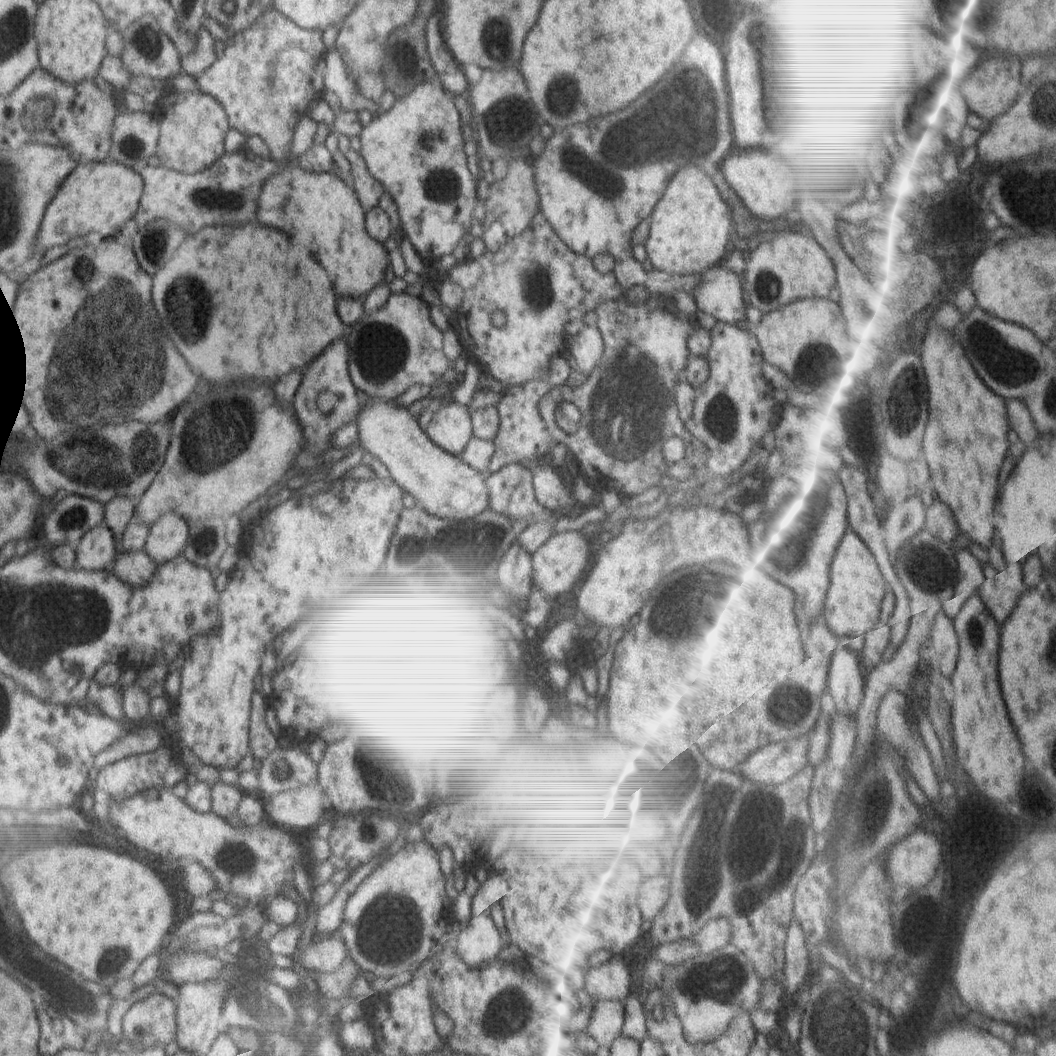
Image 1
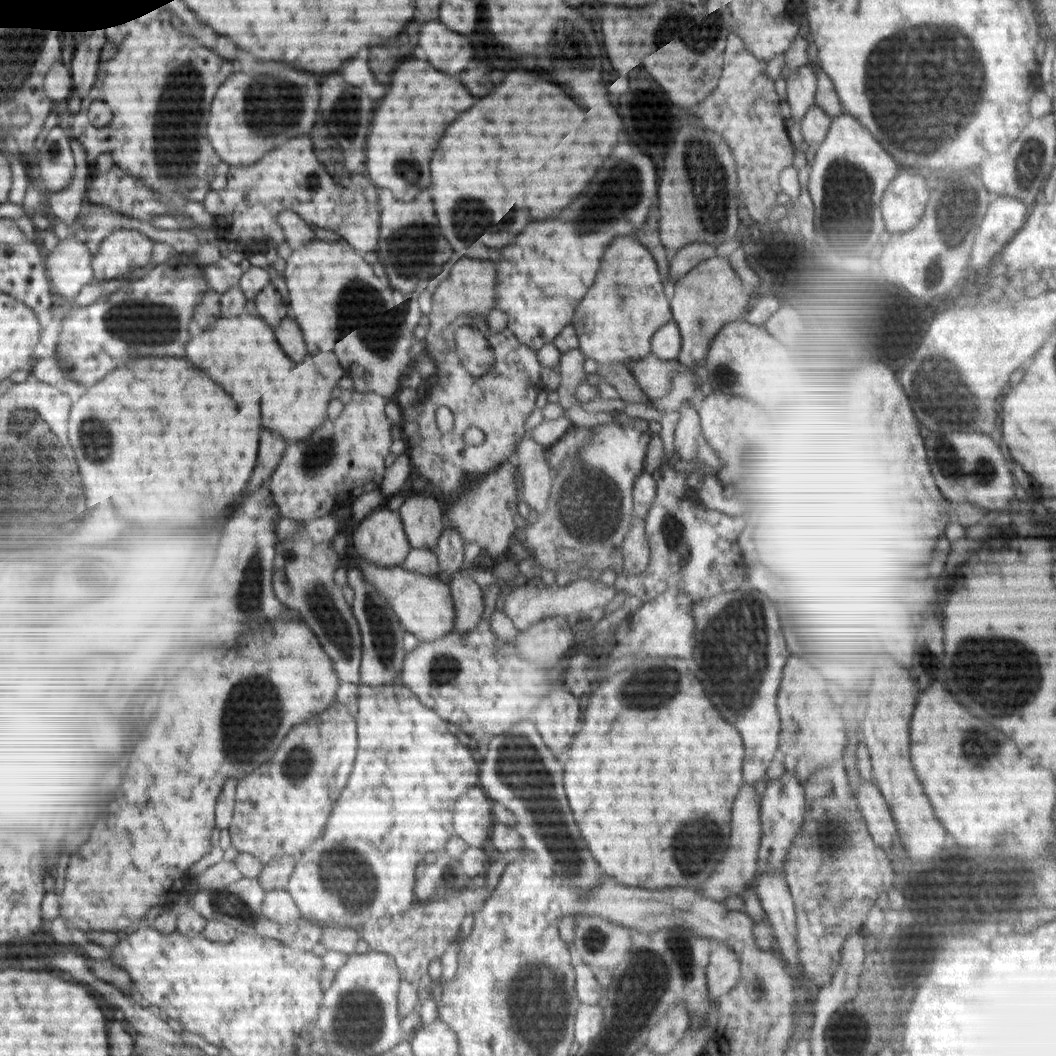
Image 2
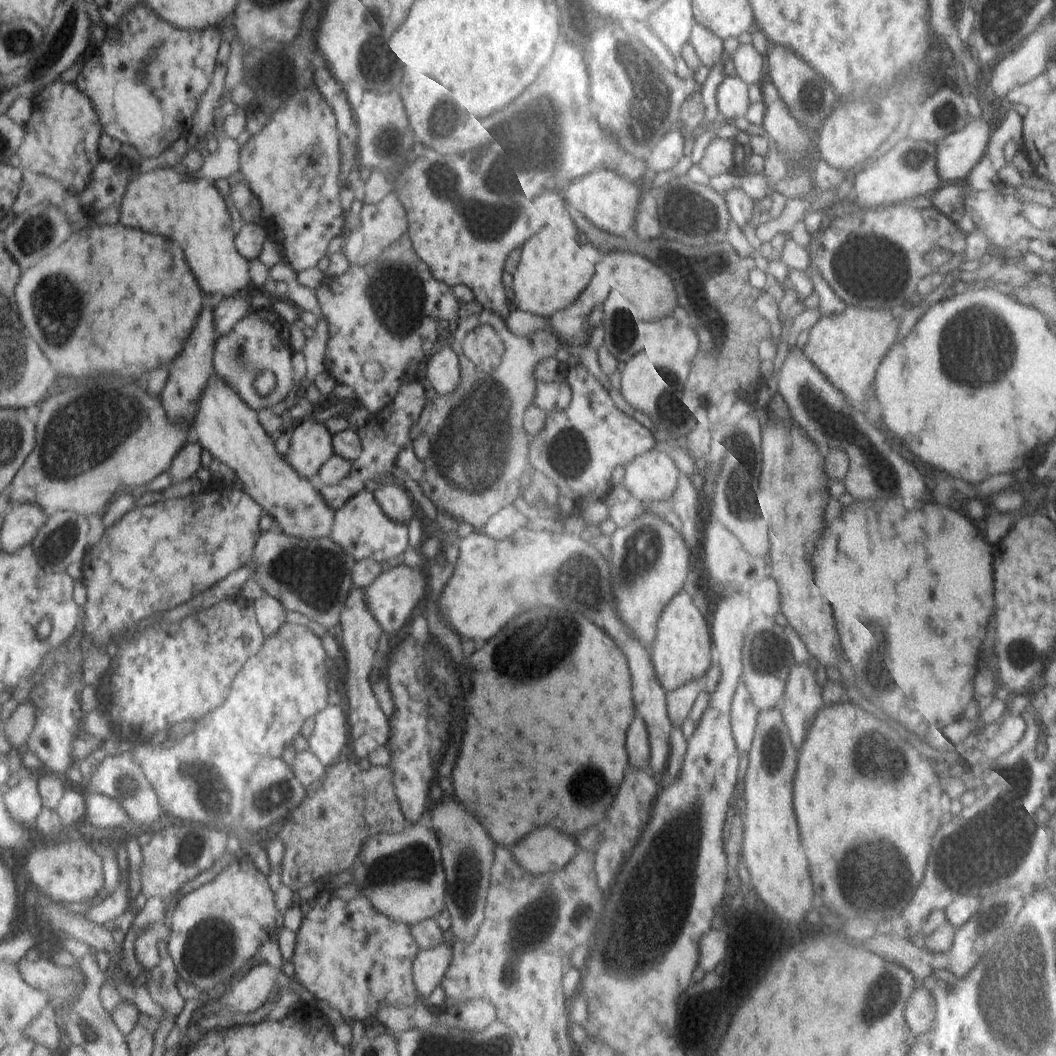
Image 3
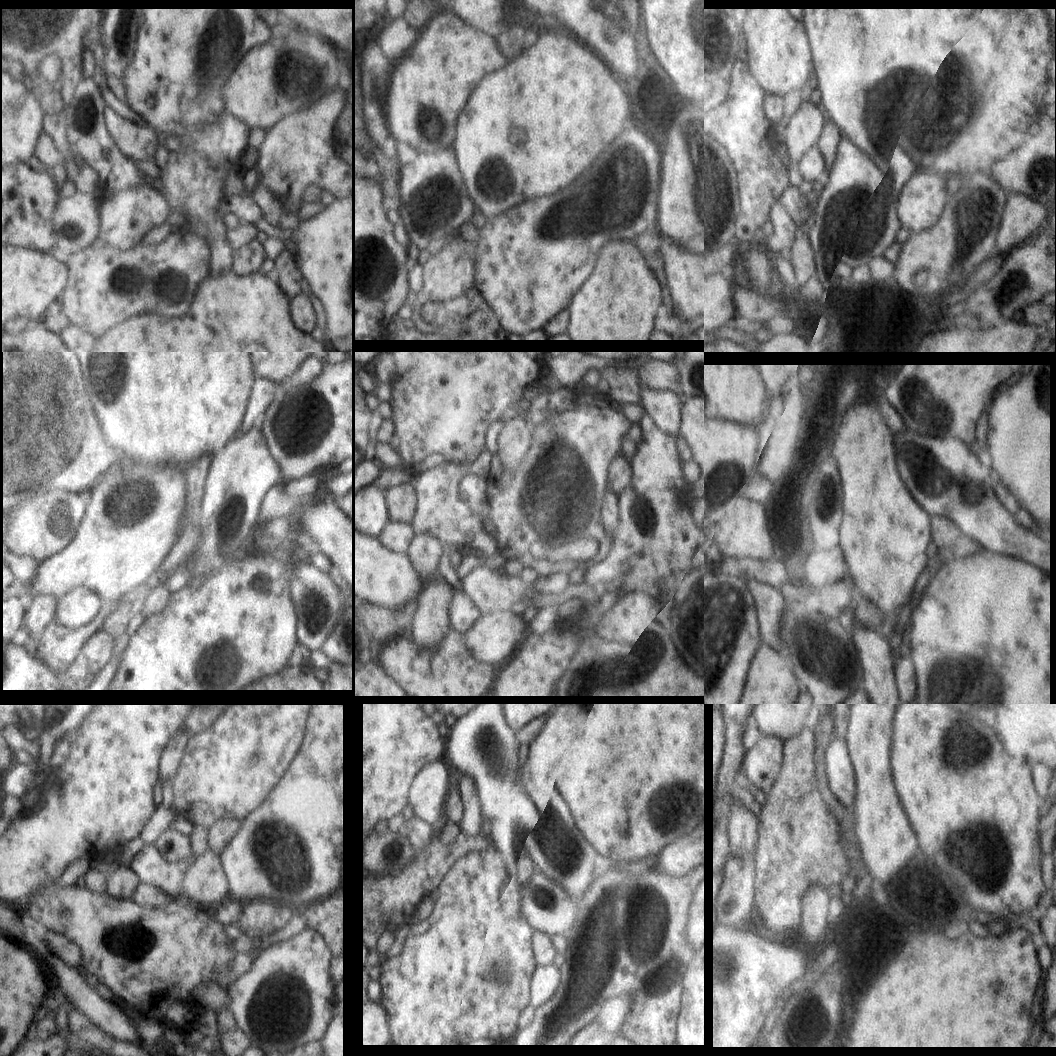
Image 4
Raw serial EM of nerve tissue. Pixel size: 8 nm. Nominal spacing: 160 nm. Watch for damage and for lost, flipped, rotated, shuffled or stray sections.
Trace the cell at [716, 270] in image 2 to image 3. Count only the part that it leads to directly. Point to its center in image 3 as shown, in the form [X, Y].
[610, 202]

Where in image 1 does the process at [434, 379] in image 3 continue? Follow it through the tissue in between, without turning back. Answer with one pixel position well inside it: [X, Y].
[588, 345]

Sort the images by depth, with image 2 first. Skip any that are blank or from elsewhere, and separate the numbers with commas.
2, 4, 1, 3

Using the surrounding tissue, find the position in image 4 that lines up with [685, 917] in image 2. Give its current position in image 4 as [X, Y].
[659, 887]

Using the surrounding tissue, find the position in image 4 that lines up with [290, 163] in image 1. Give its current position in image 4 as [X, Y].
[214, 249]

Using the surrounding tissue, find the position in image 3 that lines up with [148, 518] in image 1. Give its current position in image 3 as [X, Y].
[3, 521]

